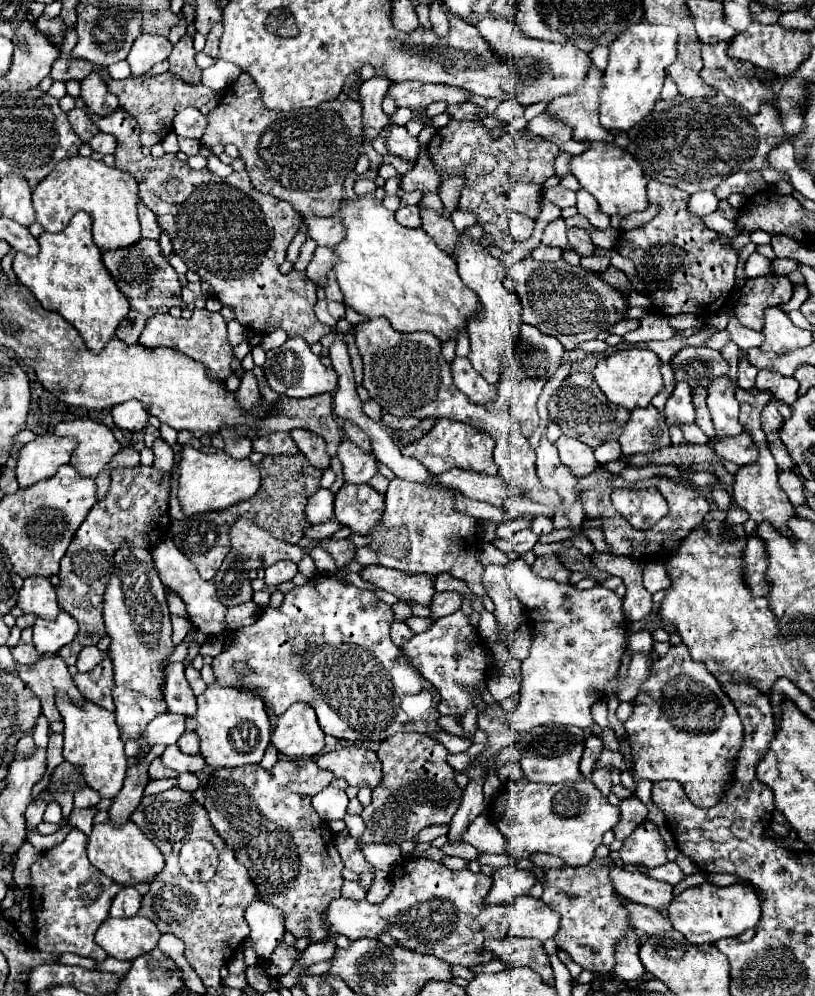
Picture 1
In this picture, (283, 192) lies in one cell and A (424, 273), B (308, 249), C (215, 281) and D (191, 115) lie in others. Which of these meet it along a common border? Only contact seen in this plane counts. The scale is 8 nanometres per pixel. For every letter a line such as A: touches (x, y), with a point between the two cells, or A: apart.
A: touches (340, 207)
B: apart
C: touches (272, 195)
D: touches (205, 128)

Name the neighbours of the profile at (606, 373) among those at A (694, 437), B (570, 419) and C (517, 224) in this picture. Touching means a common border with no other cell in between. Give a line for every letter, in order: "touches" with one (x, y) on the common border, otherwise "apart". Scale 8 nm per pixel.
A: apart
B: touches (605, 396)
C: apart

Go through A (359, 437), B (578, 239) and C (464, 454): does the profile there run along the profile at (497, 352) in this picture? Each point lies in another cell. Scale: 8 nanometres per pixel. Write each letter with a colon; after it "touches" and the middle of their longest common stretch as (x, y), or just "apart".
A: apart
B: apart
C: apart

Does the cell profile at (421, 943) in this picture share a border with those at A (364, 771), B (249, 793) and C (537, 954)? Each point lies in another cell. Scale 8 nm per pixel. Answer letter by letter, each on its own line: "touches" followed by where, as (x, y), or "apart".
A: apart
B: touches (323, 914)
C: touches (490, 940)

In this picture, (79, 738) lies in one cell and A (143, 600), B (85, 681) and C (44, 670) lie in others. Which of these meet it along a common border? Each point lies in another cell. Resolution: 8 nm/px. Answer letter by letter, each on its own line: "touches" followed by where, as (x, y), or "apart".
A: touches (119, 727)
B: touches (99, 705)
C: touches (68, 702)

